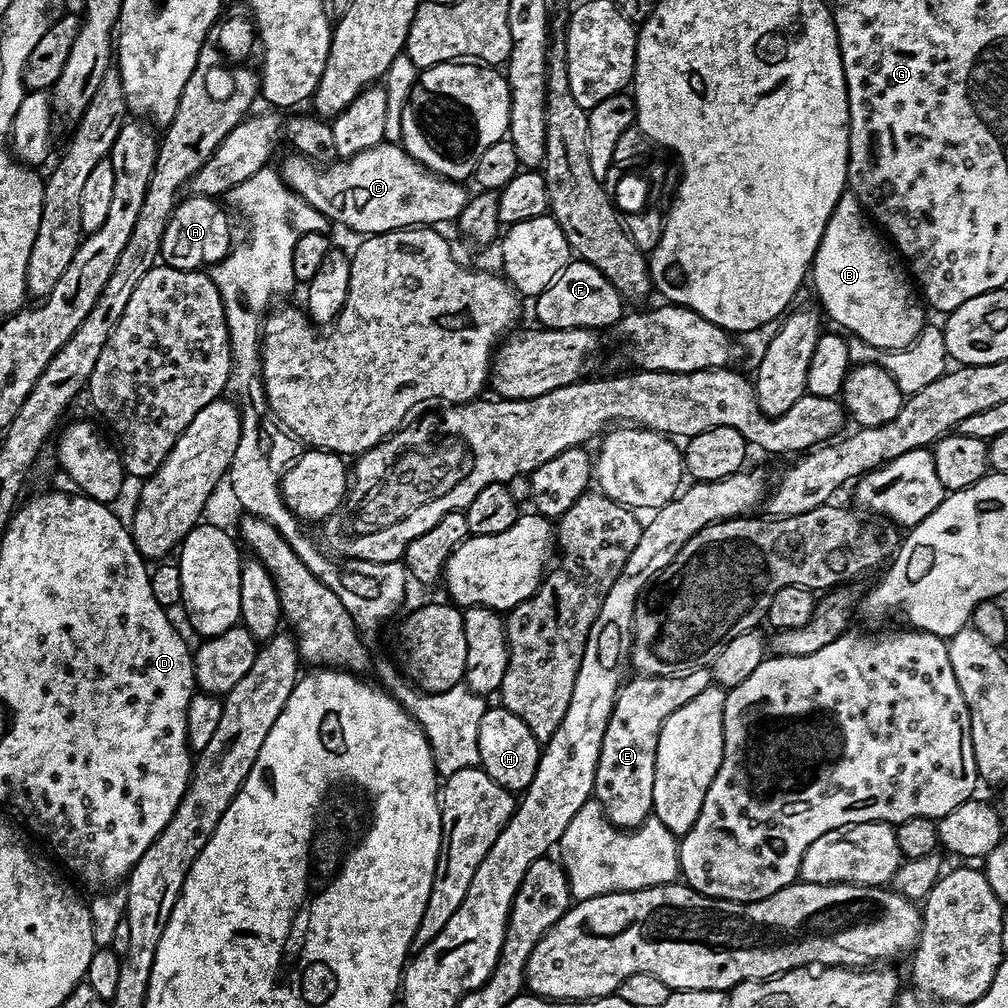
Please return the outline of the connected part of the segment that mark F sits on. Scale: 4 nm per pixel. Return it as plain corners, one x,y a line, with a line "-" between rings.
579,258
566,265
562,274
558,274
556,281
546,286
546,290
542,290
540,296
535,297
534,304
536,316
540,319
537,321
543,327
554,330
571,328
601,330
600,328
608,328
611,324
612,327
619,325
621,316
626,312
626,301
618,294
618,290
614,290
614,282
610,282
610,278
602,274
602,270
590,266
590,262

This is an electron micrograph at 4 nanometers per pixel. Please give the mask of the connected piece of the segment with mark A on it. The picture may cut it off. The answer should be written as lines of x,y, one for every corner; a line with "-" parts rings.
185,195
173,210
170,222
166,224
163,263
178,270
195,272
217,264
223,256
227,256
234,239
232,240
232,228
228,225
228,216
223,207
225,205
219,199
210,196

